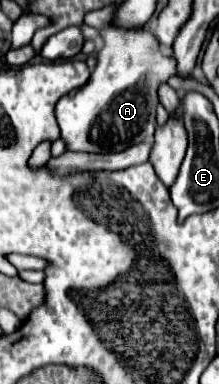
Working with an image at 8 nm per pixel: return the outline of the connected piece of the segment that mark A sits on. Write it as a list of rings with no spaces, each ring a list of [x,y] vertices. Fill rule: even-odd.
[[[109,28],[103,36],[103,48],[97,56],[97,66],[91,72],[91,78],[85,86],[75,92],[65,94],[55,106],[55,118],[61,130],[61,140],[65,142],[69,152],[91,152],[91,154],[107,154],[121,152],[127,146],[149,140],[155,130],[155,108],[159,104],[157,86],[167,82],[169,76],[175,76],[175,58],[165,56],[159,42],[151,32],[115,32]]]

